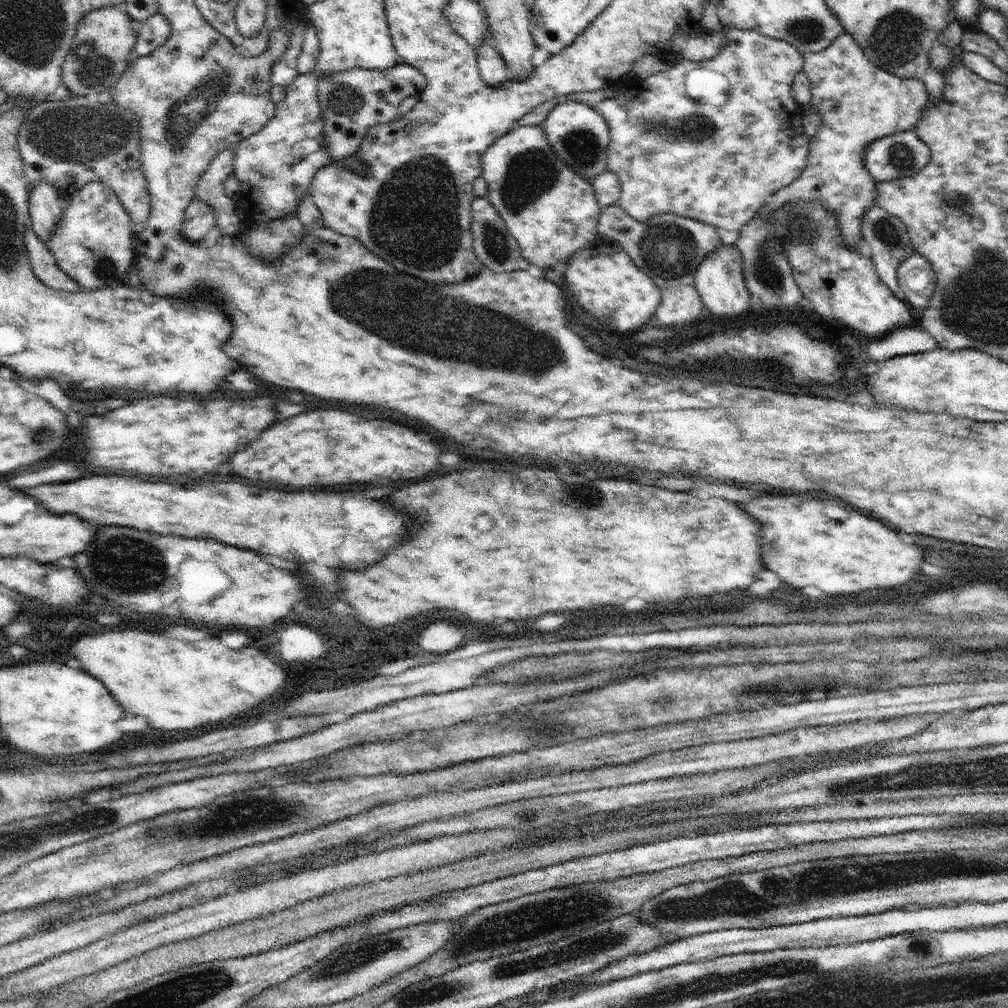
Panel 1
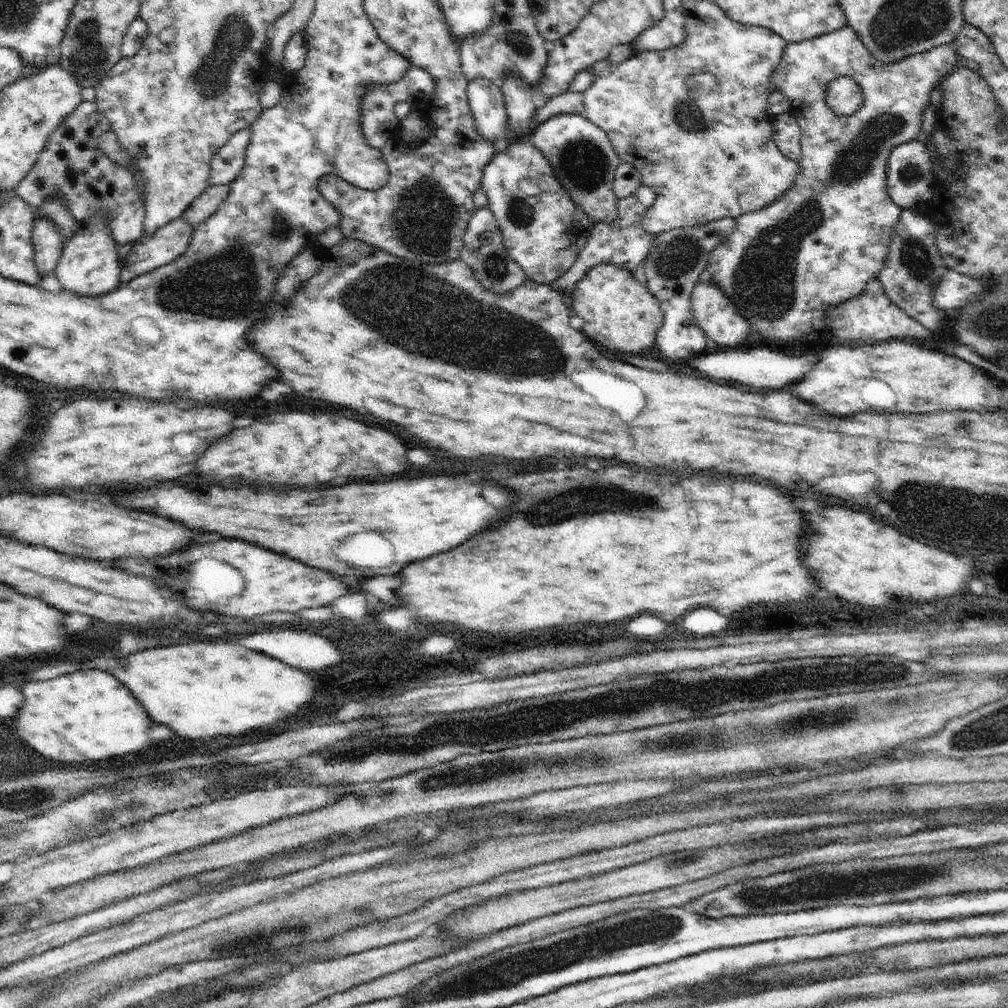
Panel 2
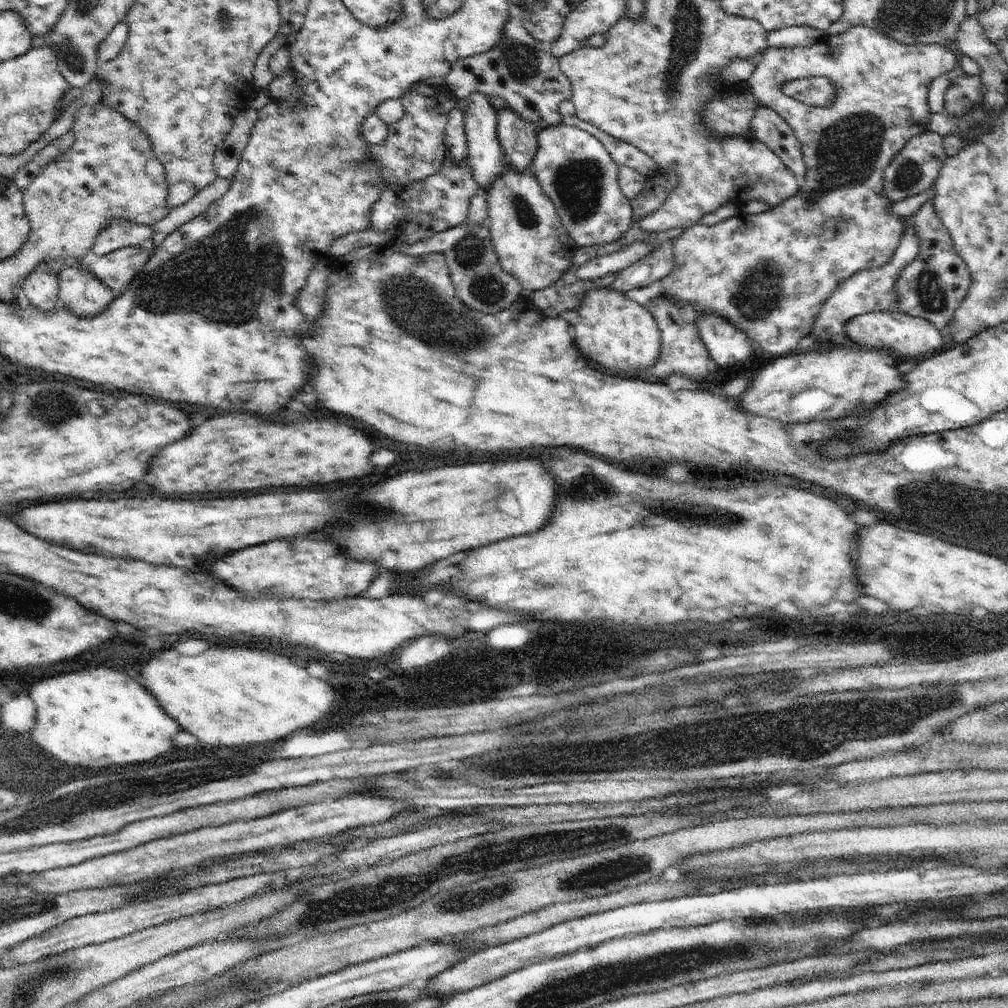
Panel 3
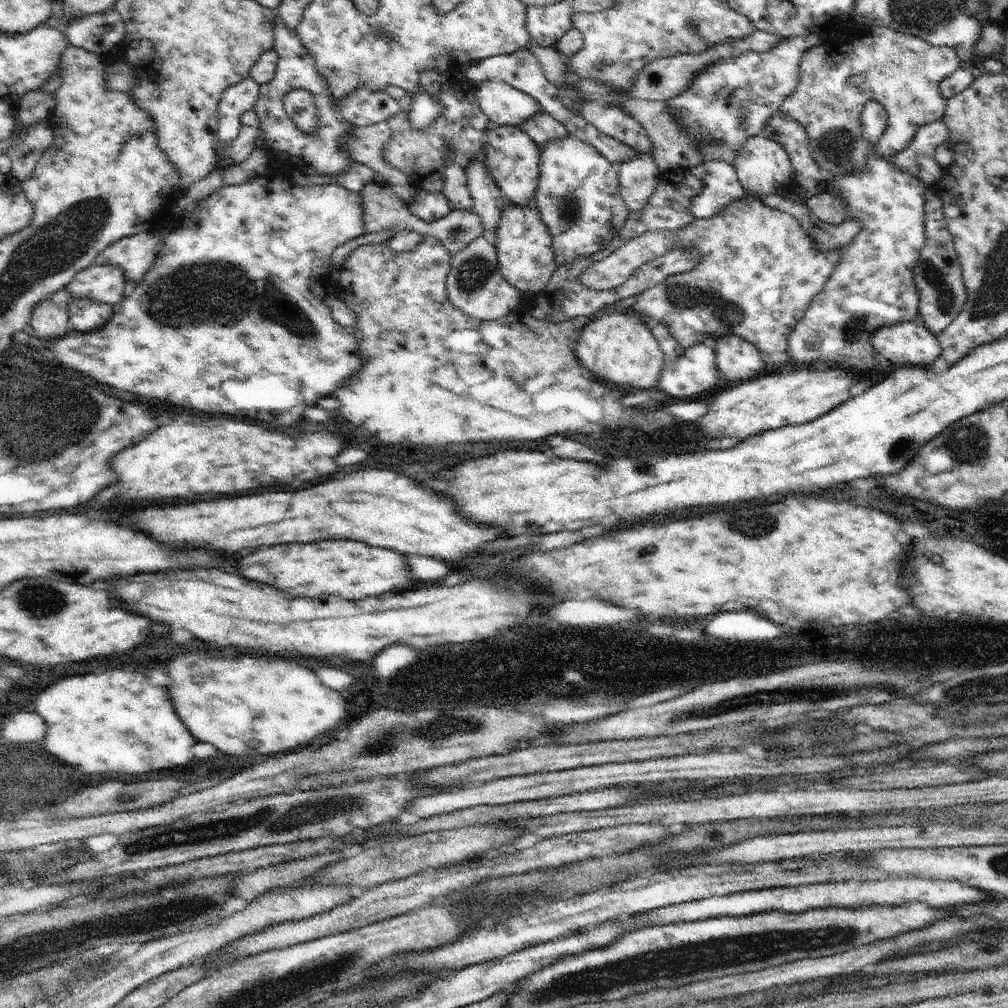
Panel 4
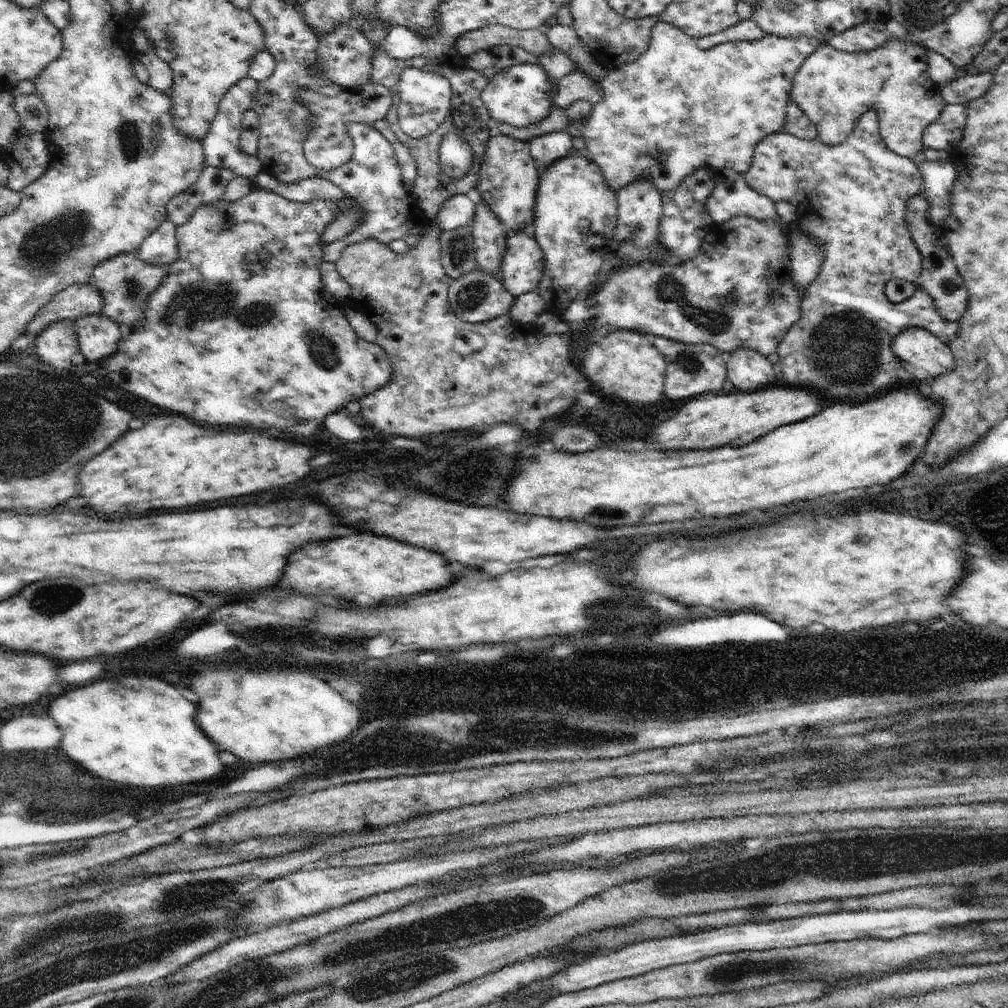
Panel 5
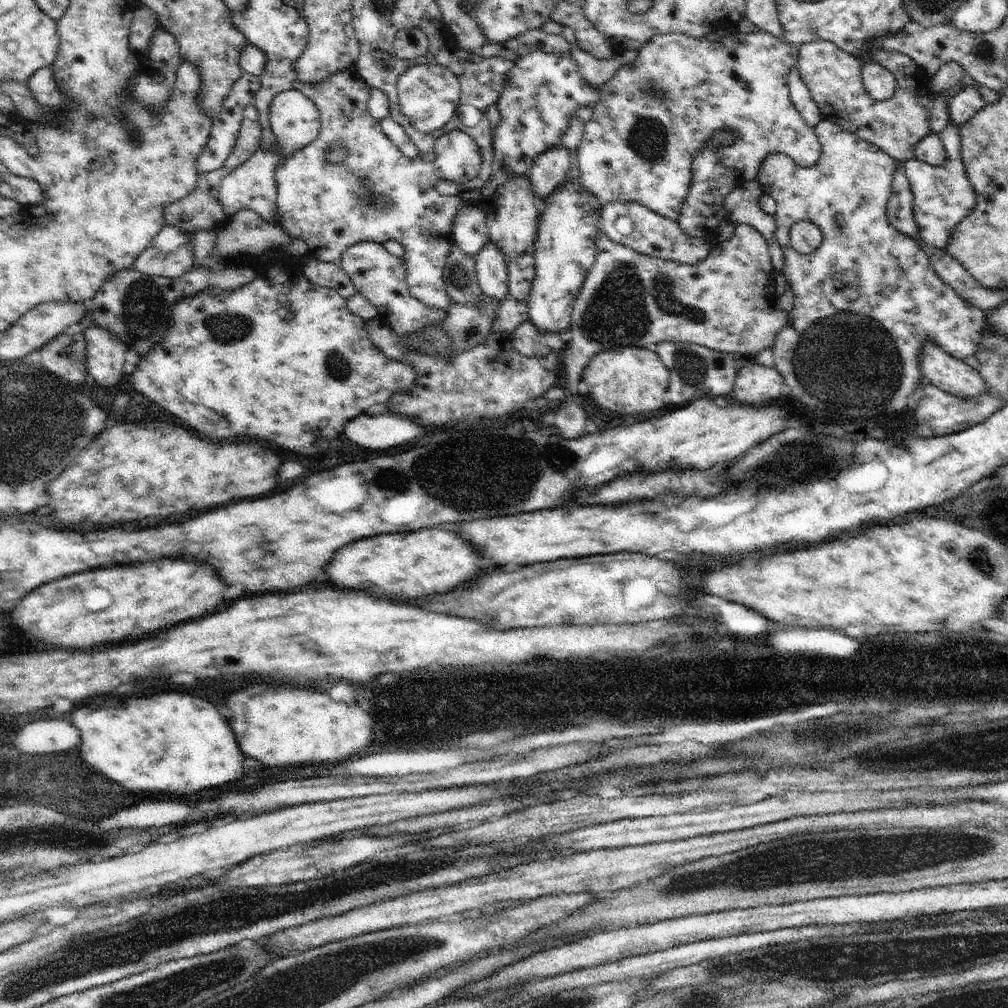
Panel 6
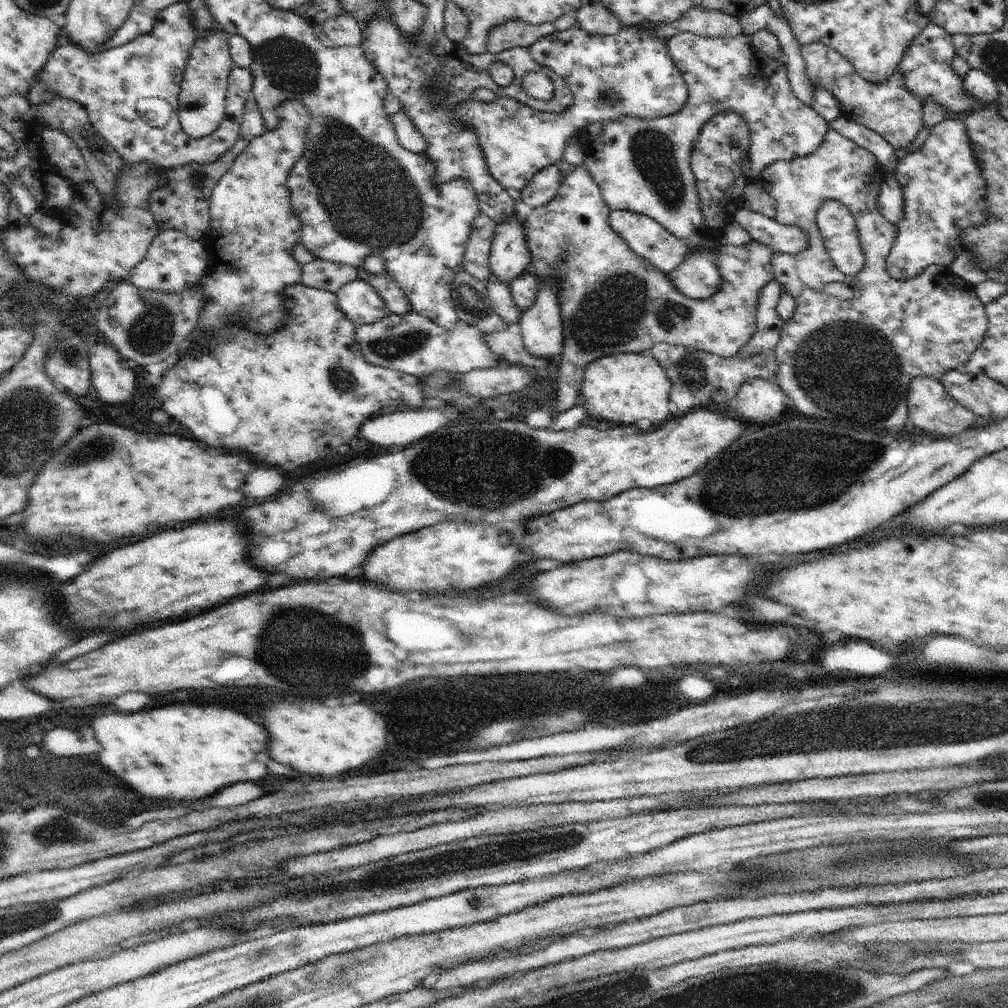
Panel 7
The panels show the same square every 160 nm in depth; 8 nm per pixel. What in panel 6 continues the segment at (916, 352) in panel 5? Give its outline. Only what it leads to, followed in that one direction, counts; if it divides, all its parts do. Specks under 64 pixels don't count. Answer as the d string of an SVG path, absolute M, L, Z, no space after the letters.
M926 344L918 356L922 379L944 392L958 398L984 396L990 384L965 360L952 358L946 350L936 344Z

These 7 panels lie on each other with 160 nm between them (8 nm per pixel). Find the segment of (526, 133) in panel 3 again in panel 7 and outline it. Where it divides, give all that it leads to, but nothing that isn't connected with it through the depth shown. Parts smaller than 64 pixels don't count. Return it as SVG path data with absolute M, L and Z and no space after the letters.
M508 216L494 230L489 266L496 278L508 284L520 276L530 263L524 222L519 216Z

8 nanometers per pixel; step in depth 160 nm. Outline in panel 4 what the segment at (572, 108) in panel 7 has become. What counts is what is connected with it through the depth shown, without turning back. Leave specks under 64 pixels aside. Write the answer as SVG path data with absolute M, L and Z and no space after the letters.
M484 81L479 83L475 91L475 97L482 112L486 114L489 120L496 122L499 126L512 125L520 127L527 118L537 115L537 112L542 109L533 96L502 81Z

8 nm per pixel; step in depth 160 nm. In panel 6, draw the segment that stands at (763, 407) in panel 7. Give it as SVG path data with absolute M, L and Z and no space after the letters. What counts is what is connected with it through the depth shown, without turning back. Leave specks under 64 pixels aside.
M751 362L738 370L732 397L740 405L760 408L762 404L772 404L776 398L780 400L785 394L782 376L774 368Z

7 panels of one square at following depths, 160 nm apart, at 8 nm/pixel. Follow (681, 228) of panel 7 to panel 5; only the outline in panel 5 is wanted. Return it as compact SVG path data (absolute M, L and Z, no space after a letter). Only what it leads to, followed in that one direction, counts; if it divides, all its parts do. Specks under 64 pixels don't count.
M658 23L651 30L651 41L648 50L636 62L614 70L608 70L607 75L599 81L604 94L602 101L592 107L587 119L584 119L581 122L581 127L577 129L586 141L584 153L601 168L606 182L616 192L619 188L630 184L637 178L648 177L661 192L662 196L666 196L668 192L678 188L685 176L704 168L709 168L713 171L732 169L743 175L751 167L756 145L769 134L782 130L786 120L787 104L790 102L789 94L793 85L793 76L798 72L806 57L810 56L820 45L822 45L821 42L814 37L780 38L776 35L765 34L757 41L727 42L705 50L697 45L697 39L689 37L678 27L668 23Z

